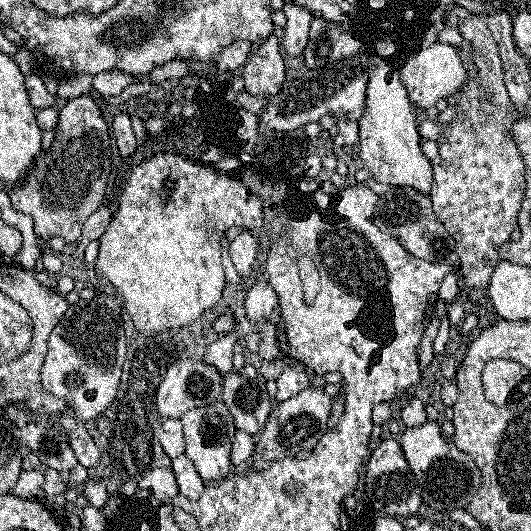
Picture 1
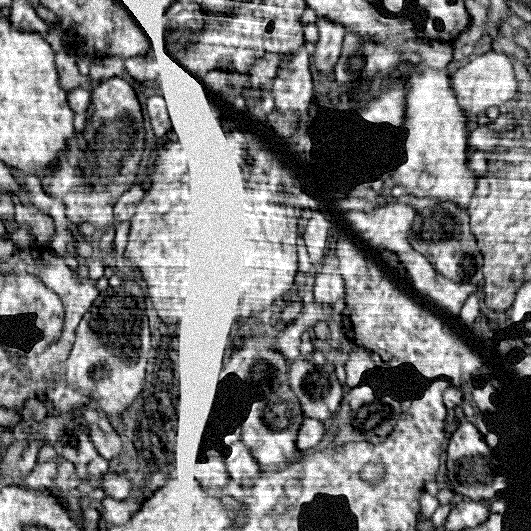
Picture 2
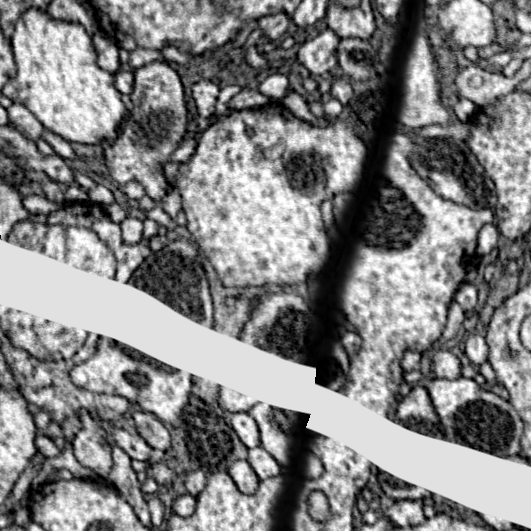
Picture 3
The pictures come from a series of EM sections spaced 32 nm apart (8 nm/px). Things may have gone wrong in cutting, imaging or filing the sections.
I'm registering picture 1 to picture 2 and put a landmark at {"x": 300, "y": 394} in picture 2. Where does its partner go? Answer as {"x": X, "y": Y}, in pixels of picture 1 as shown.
{"x": 233, "y": 407}

